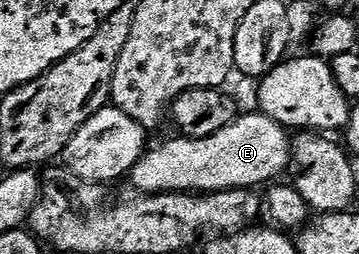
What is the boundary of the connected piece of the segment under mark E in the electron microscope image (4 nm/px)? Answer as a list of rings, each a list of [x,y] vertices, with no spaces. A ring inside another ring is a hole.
[[[242,113],[227,128],[219,128],[215,136],[186,138],[176,136],[162,146],[146,149],[133,165],[134,191],[142,195],[166,192],[200,192],[214,194],[220,190],[247,190],[272,183],[289,169],[291,138],[285,127],[266,114]]]

